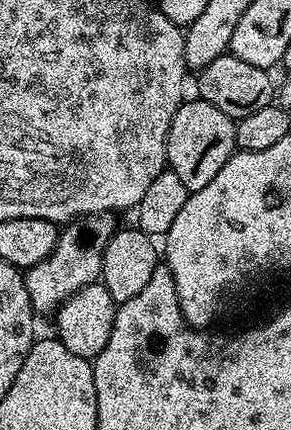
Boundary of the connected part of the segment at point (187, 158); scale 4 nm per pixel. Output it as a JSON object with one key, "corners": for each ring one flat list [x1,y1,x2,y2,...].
{"corners":[[201,99,183,100,181,107,172,119,172,127,166,140,166,163,188,190,208,187,212,179,216,179,216,171,228,163,228,159,236,152,234,144,235,118,224,115,224,111,216,111,212,103]]}

